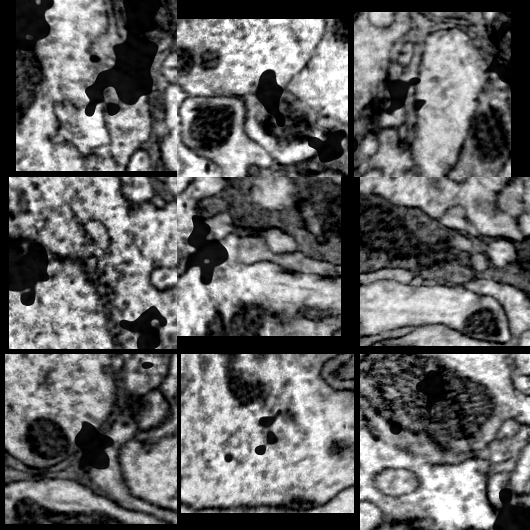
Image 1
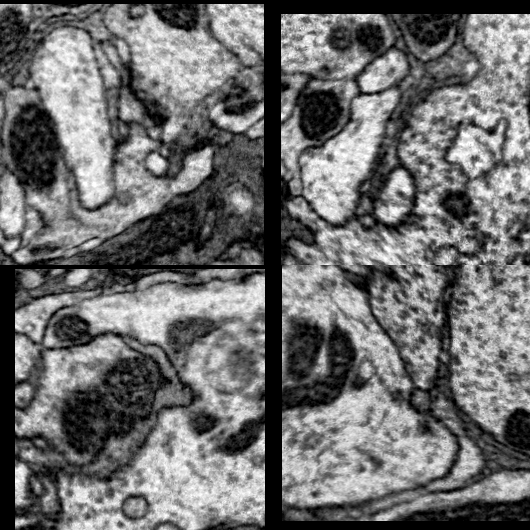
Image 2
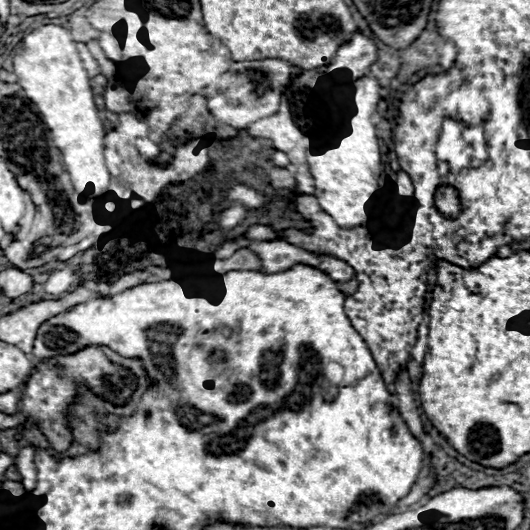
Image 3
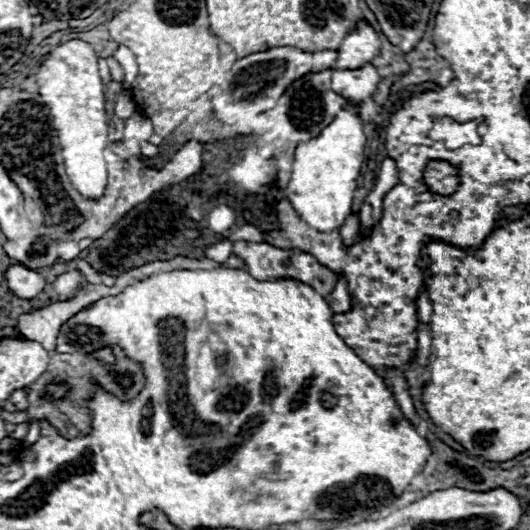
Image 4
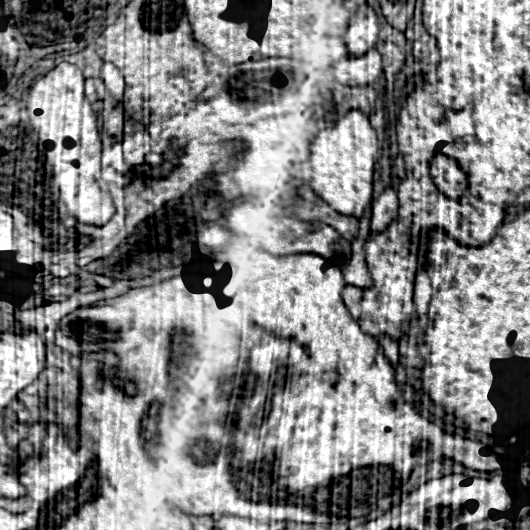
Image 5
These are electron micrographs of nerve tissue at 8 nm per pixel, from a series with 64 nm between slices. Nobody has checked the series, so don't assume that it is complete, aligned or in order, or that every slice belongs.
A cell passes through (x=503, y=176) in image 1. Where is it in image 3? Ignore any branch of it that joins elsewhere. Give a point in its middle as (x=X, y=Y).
(x=9, y=202)

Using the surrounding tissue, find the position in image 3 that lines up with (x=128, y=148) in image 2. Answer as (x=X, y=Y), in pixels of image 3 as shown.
(x=116, y=134)

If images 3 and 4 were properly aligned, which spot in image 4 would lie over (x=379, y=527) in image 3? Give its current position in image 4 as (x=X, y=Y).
(x=381, y=516)

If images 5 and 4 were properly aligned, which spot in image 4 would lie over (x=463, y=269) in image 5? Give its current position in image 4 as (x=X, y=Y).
(x=461, y=275)

